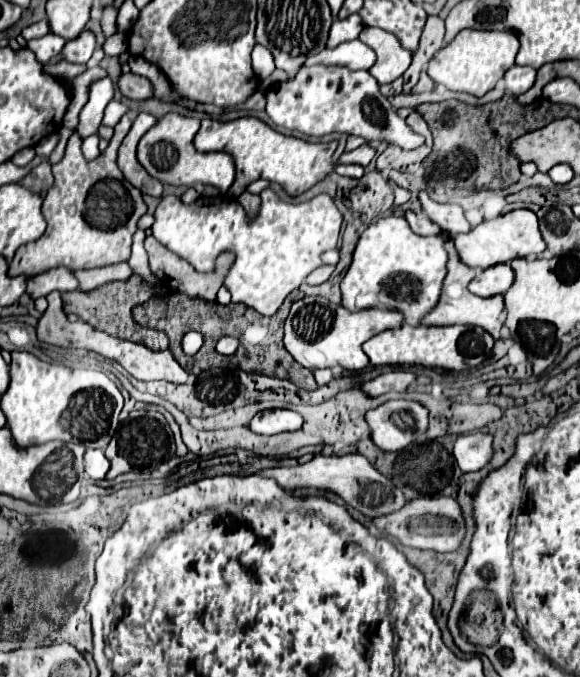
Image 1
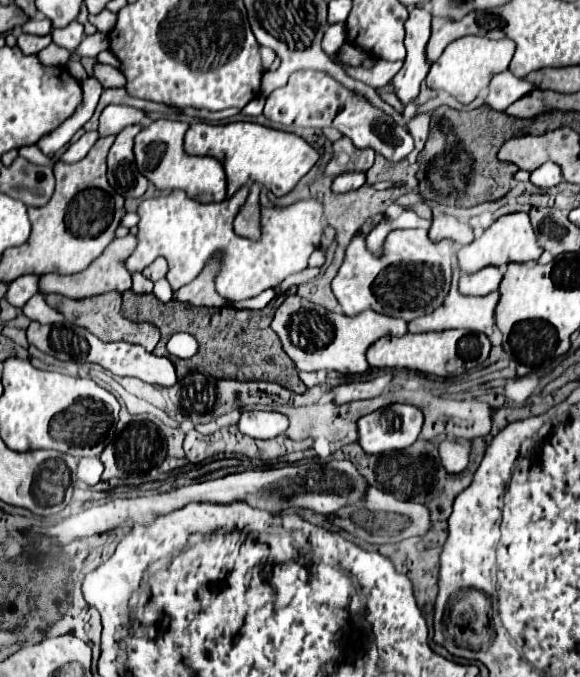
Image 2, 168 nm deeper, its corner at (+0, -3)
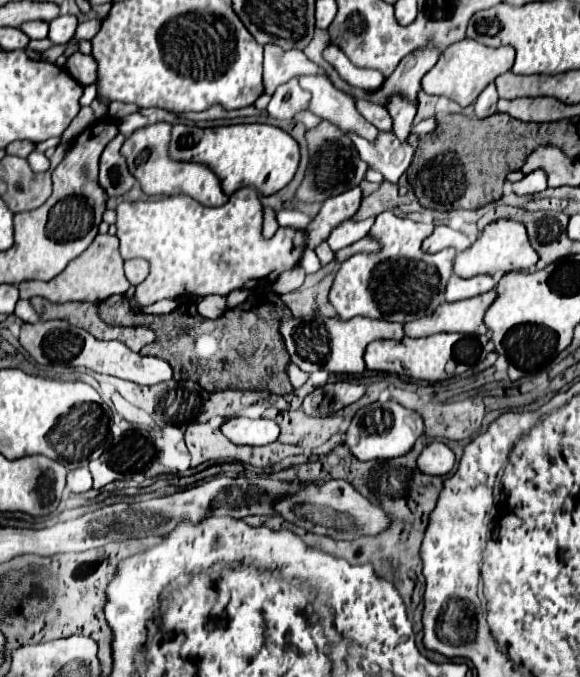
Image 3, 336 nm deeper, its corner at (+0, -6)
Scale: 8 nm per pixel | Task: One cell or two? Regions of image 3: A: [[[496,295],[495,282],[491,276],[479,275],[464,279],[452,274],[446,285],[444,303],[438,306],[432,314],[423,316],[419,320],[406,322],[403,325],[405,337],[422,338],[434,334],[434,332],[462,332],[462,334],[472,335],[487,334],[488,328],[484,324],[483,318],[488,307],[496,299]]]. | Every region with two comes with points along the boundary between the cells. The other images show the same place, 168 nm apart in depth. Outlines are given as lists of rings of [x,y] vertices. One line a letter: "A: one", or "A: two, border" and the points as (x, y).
A: two, border (494, 289), (489, 289), (465, 299), (445, 301)

